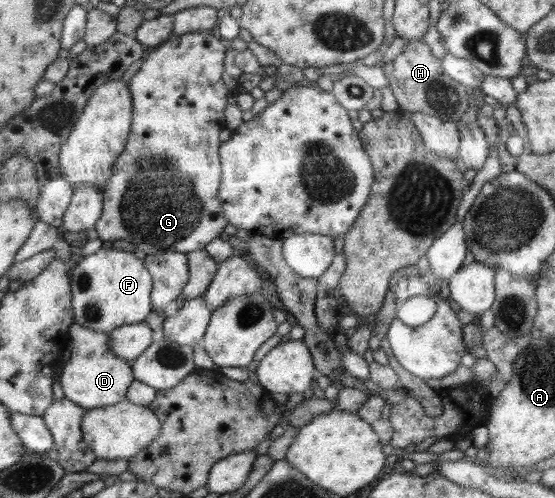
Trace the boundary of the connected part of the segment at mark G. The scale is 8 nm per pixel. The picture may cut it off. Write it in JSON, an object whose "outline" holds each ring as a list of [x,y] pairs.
{"outline":[[[207,31],[172,36],[160,46],[147,50],[143,57],[141,68],[129,81],[128,88],[133,98],[133,113],[128,142],[125,144],[125,149],[115,160],[113,175],[110,176],[101,189],[103,199],[102,214],[99,216],[94,228],[98,233],[98,237],[107,243],[107,245],[111,245],[111,243],[117,241],[117,239],[123,239],[123,241],[127,241],[127,243],[133,243],[135,249],[145,251],[145,255],[155,255],[161,252],[179,252],[188,254],[195,250],[205,249],[209,242],[219,238],[221,233],[223,233],[228,221],[223,215],[223,208],[218,199],[218,189],[220,188],[222,170],[218,149],[222,144],[219,141],[219,133],[226,127],[224,125],[224,115],[228,102],[228,93],[230,93],[227,83],[222,80],[224,60],[227,52],[226,49],[227,44],[225,40],[219,39]]]}

